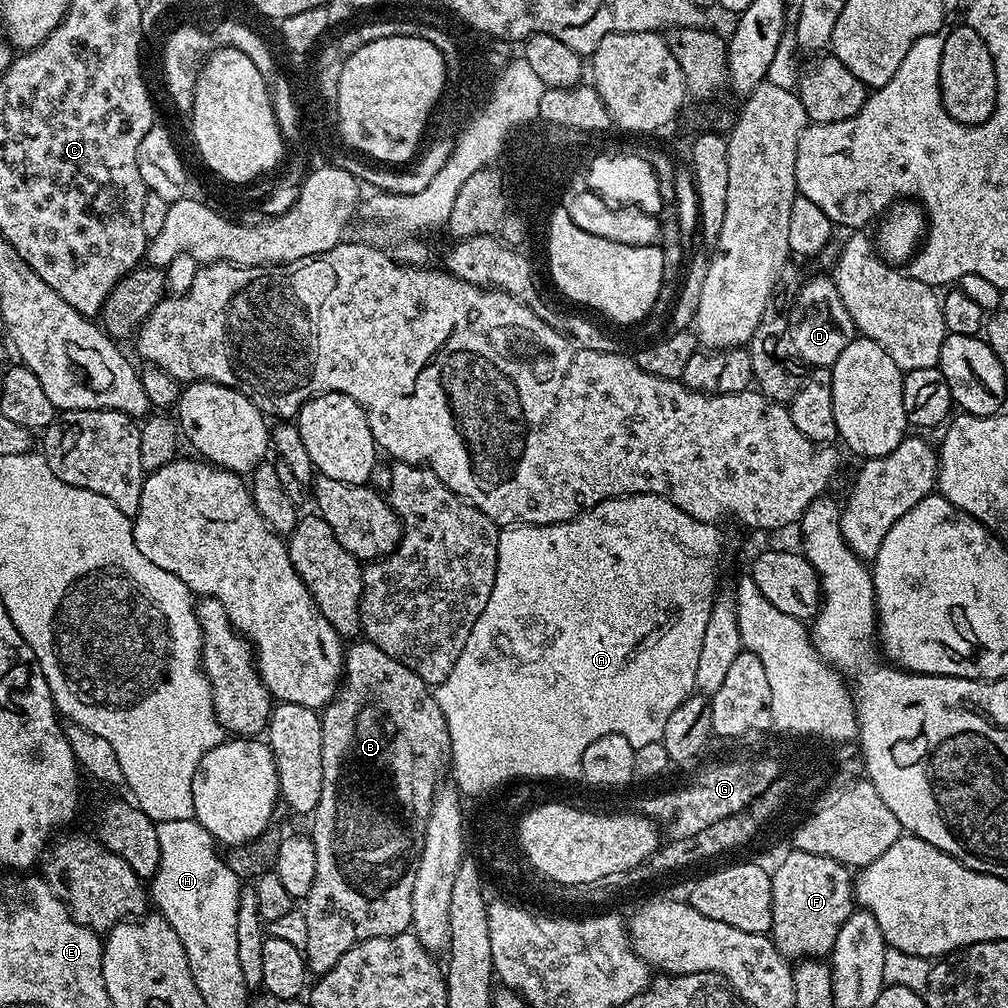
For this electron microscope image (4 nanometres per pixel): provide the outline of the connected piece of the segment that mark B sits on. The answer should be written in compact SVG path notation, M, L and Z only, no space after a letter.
M367 638L357 639L347 645L344 653L344 674L340 678L340 686L336 696L325 704L320 712L320 725L322 726L322 798L318 798L318 806L310 813L312 829L310 835L314 842L314 854L318 854L318 870L314 874L314 886L310 886L310 894L303 901L302 911L306 918L306 946L302 949L309 973L323 974L329 972L356 944L361 944L370 938L383 936L397 936L409 931L412 926L412 895L414 894L414 874L418 870L418 862L422 854L422 846L426 838L426 822L430 818L432 799L438 785L441 783L440 775L445 775L450 764L450 734L446 718L438 706L433 689L414 670L402 666L390 654L378 650Z

